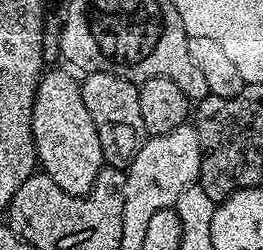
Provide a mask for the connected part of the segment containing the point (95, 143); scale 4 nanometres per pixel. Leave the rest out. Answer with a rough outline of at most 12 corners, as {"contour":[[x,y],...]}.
{"contour":[[47,69],[32,108],[41,173],[89,194],[104,165],[79,79]]}

